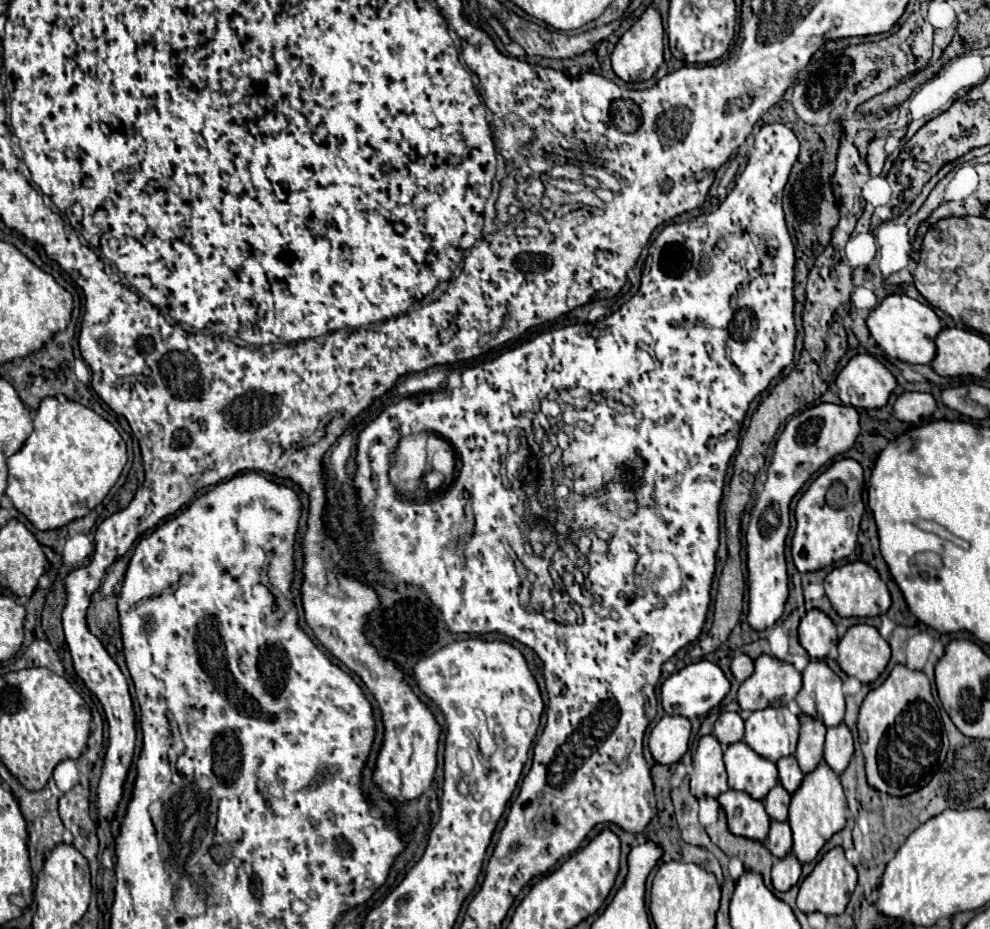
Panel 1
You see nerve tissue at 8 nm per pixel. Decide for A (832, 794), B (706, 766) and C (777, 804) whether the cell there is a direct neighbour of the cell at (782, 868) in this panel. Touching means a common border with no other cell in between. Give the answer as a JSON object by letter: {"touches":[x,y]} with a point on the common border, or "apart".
{"A":{"touches":[796,857]},"B":"apart","C":"apart"}

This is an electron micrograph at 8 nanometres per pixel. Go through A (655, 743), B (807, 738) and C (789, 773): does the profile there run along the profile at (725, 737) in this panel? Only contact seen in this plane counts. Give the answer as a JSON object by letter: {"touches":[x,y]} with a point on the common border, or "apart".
{"A":"apart","B":"apart","C":"apart"}

